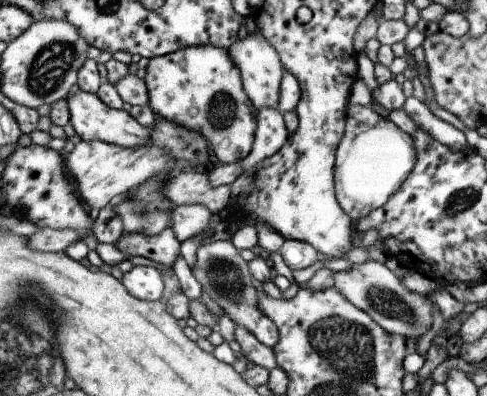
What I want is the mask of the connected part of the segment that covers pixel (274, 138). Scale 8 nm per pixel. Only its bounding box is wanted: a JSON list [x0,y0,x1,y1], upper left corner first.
[240,109,287,172]

